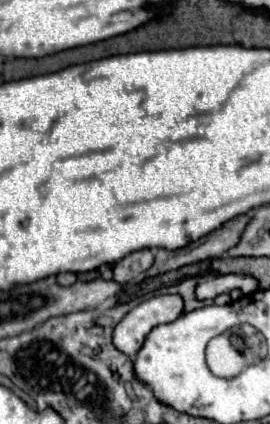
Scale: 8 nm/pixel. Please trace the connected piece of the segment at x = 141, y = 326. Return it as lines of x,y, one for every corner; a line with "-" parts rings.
158,295
134,307
114,329
114,345
132,359
144,345
146,335
162,325
172,323
184,313
184,299
180,295

